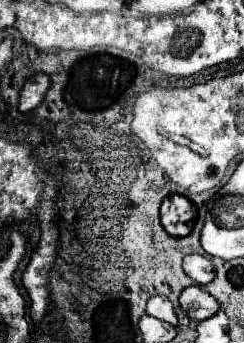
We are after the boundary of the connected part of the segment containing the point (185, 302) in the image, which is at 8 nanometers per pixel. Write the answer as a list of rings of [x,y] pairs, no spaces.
[[[188,286],[180,294],[180,306],[192,320],[206,320],[220,310],[220,304],[200,286]]]

